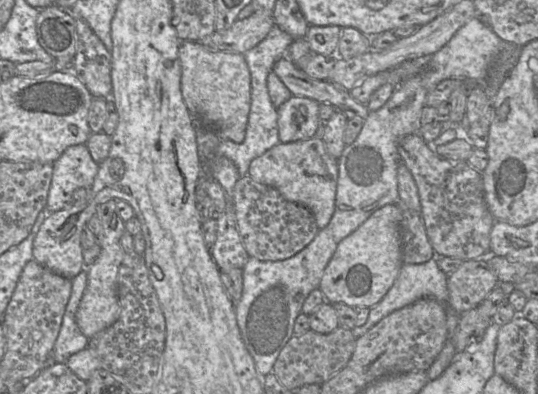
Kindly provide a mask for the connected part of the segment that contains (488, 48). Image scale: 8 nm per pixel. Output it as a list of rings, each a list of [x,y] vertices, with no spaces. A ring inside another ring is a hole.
[[[477,17],[472,18],[462,26],[439,51],[432,55],[423,56],[428,57],[426,67],[419,74],[401,82],[381,108],[376,111],[368,110],[368,116],[364,119],[357,138],[343,149],[338,159],[335,210],[327,226],[319,229],[314,239],[304,249],[288,259],[261,261],[249,257],[242,268],[243,292],[239,303],[235,305],[235,311],[242,339],[254,359],[260,376],[273,372],[280,351],[294,335],[294,324],[297,316],[302,313],[302,306],[306,298],[312,290],[319,288],[324,270],[339,242],[354,232],[374,211],[387,204],[398,202],[399,142],[408,134],[419,133],[421,111],[425,106],[428,93],[445,79],[457,79],[461,83],[467,84],[482,83],[491,61],[506,43],[508,42],[503,41],[487,24]]]

